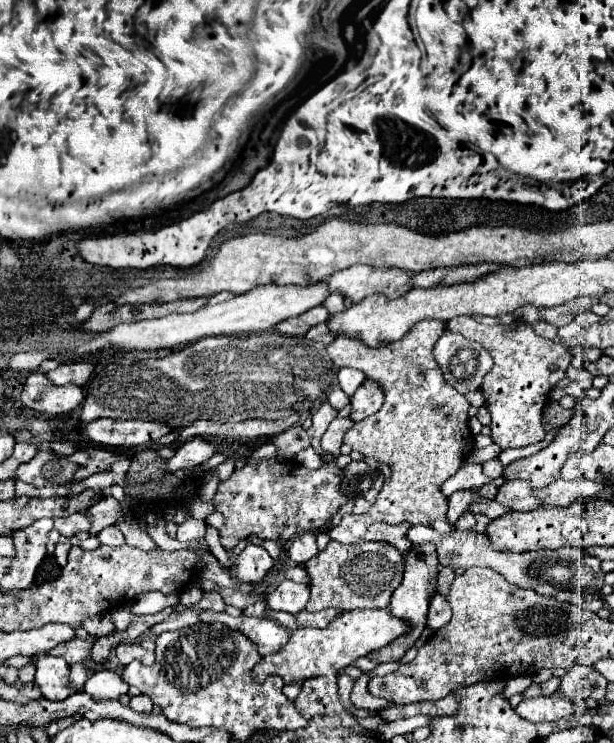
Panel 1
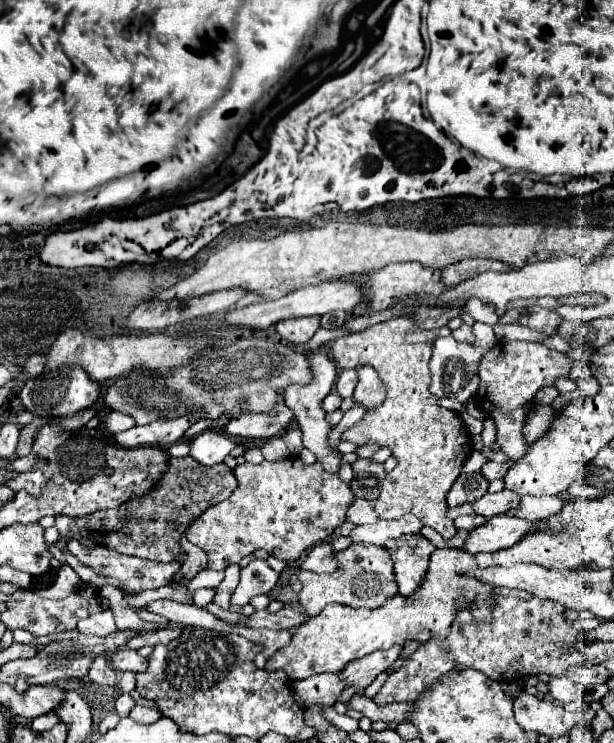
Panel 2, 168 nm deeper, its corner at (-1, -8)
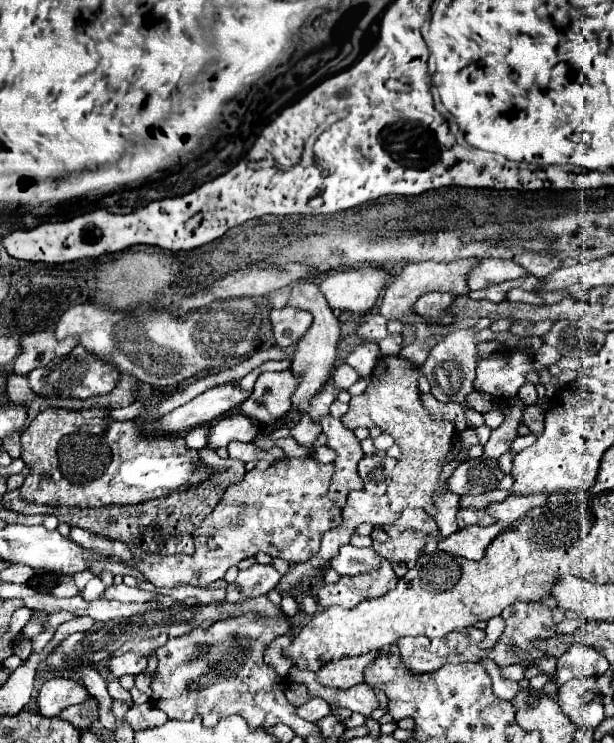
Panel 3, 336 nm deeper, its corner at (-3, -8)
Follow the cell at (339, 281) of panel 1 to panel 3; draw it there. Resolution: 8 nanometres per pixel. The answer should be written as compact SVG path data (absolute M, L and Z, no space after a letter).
M466 258L466 260L454 260L454 262L434 262L434 260L426 260L426 262L412 262L406 264L398 276L394 276L394 280L386 286L386 296L382 298L380 304L380 314L386 316L388 320L396 320L400 318L400 314L408 314L412 312L414 302L428 292L450 292L450 294L468 294L470 288L466 286L466 276L472 270L472 266L476 264L476 258Z

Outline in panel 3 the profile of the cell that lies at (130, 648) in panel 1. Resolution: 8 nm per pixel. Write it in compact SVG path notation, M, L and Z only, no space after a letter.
M126 652L122 656L110 658L110 664L108 666L110 666L112 676L116 676L116 678L120 678L124 674L134 674L136 676L136 674L142 674L146 670L148 660L144 656L136 656L132 652Z

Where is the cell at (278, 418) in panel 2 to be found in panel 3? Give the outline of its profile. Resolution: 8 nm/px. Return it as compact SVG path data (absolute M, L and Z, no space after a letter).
M292 370L262 372L256 380L254 392L240 404L240 414L254 420L260 426L274 424L290 410L290 396L296 388L296 376Z

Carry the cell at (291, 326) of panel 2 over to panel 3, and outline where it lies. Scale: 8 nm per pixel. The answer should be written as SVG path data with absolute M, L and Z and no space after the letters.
M286 306L280 310L272 310L270 322L272 322L272 332L276 338L276 344L286 348L290 344L300 342L300 338L312 326L312 314Z

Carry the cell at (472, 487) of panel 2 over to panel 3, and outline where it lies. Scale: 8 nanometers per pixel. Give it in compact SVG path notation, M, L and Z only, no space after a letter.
M476 458L460 464L454 474L448 478L448 490L452 494L484 494L498 486L502 472L496 466L496 460Z

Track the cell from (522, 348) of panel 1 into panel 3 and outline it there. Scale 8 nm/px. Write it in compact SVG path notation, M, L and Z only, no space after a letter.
M500 352L492 358L478 360L474 388L500 398L500 402L506 402L518 394L530 372L538 370L534 368L534 358L528 352Z

